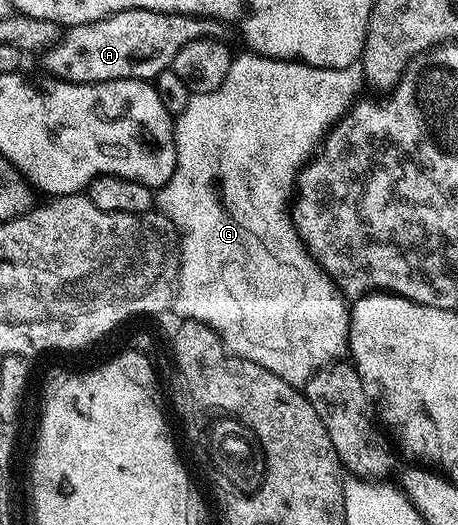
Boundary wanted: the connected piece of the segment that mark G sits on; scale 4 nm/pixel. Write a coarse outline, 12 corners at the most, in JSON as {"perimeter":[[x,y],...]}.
{"perimeter":[[237,55],[155,193],[174,312],[307,385],[345,297],[287,206],[364,69]]}

